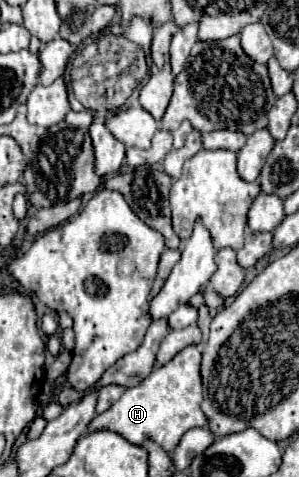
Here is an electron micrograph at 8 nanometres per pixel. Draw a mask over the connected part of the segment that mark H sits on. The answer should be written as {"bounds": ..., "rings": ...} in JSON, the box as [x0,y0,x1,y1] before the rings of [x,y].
{"bounds":[90,345,208,453],"rings":[[[188,345],[170,363],[154,369],[140,385],[126,389],[126,393],[104,413],[94,417],[90,431],[110,429],[120,433],[126,441],[142,445],[144,441],[156,441],[164,451],[174,453],[182,435],[194,427],[208,427],[208,417],[202,413],[202,375],[200,375],[202,353],[198,345]]]}

